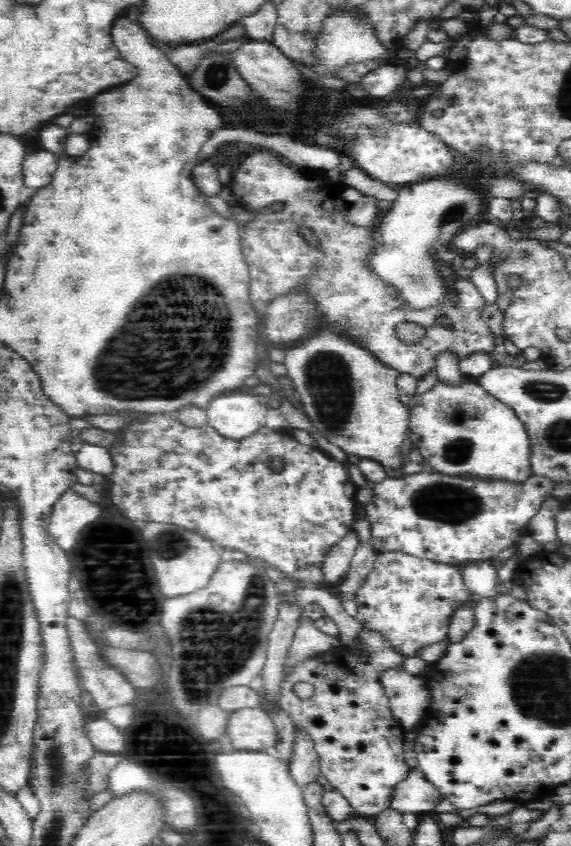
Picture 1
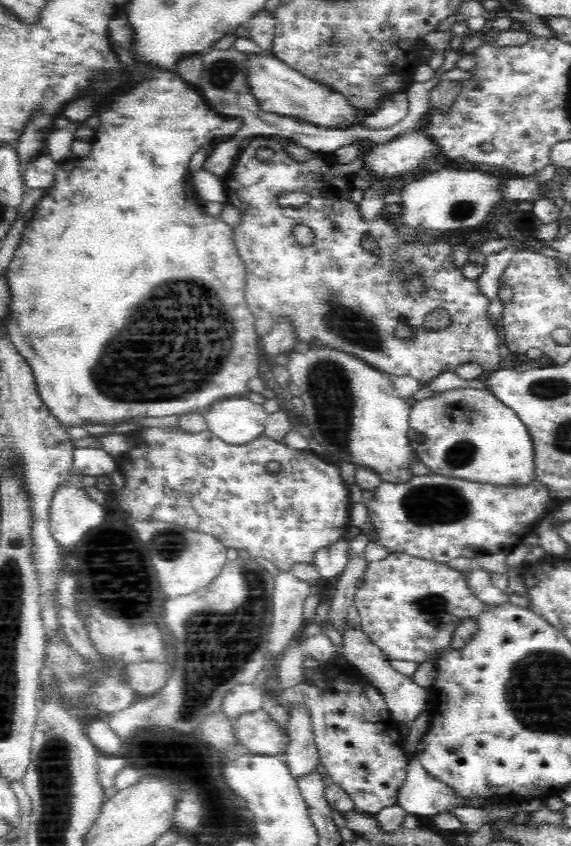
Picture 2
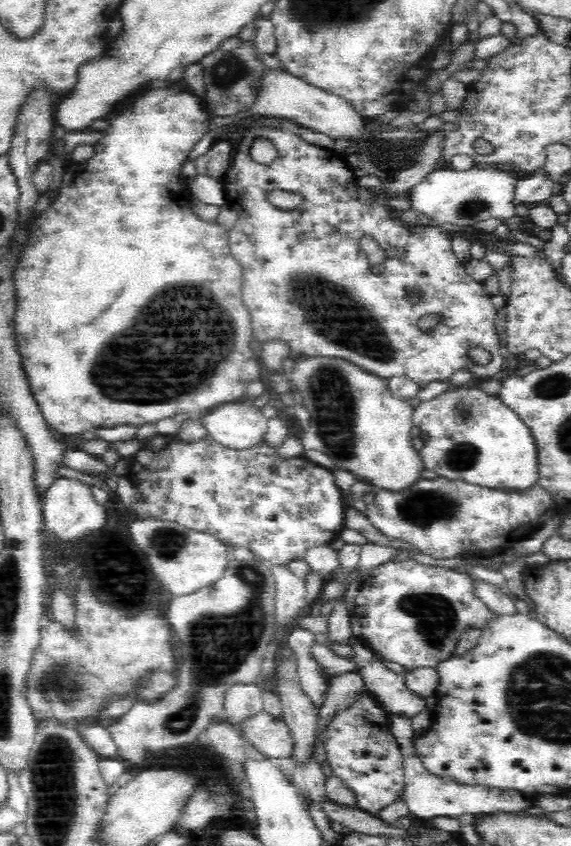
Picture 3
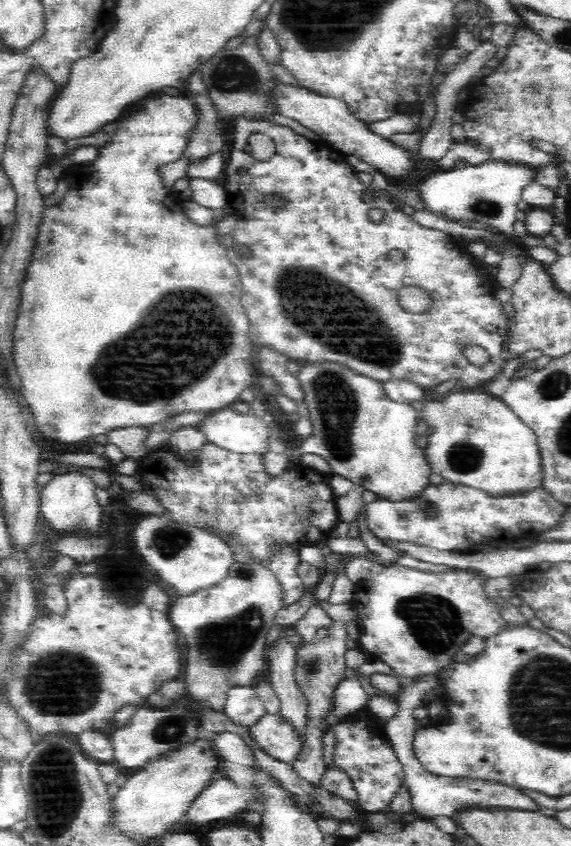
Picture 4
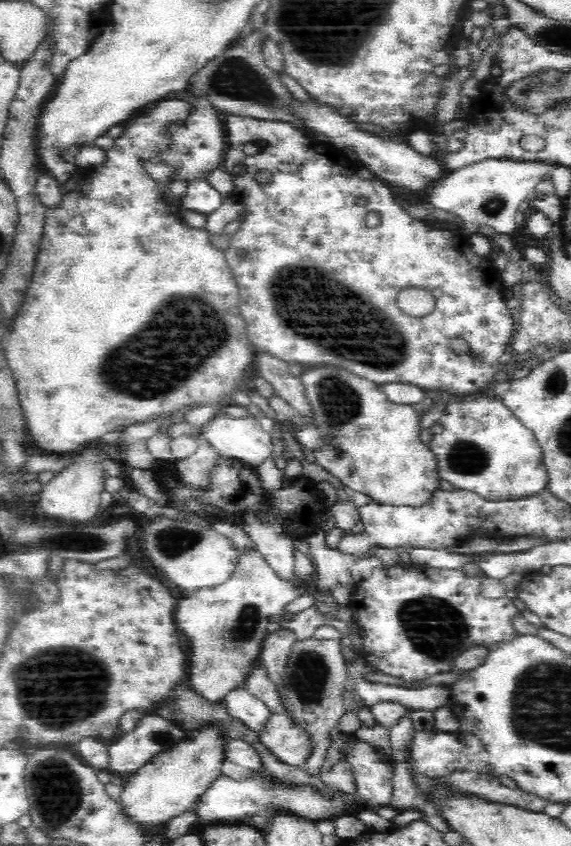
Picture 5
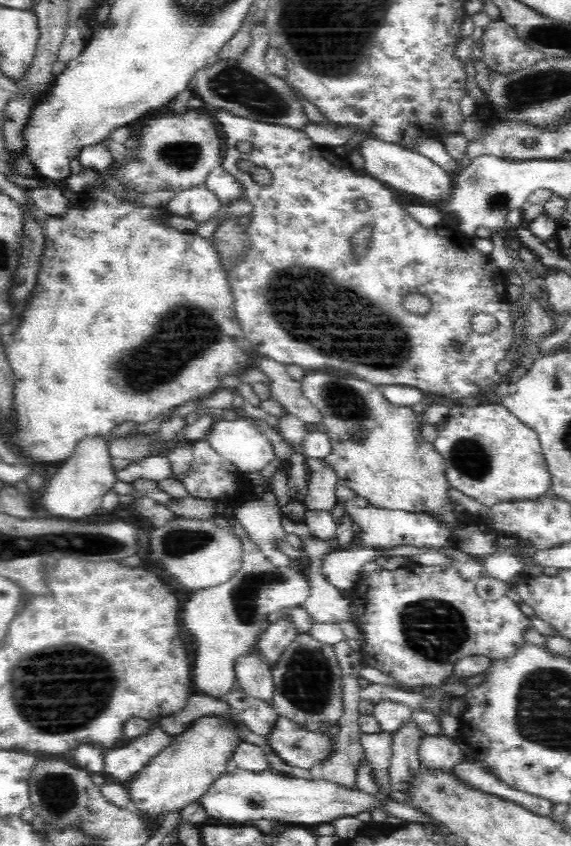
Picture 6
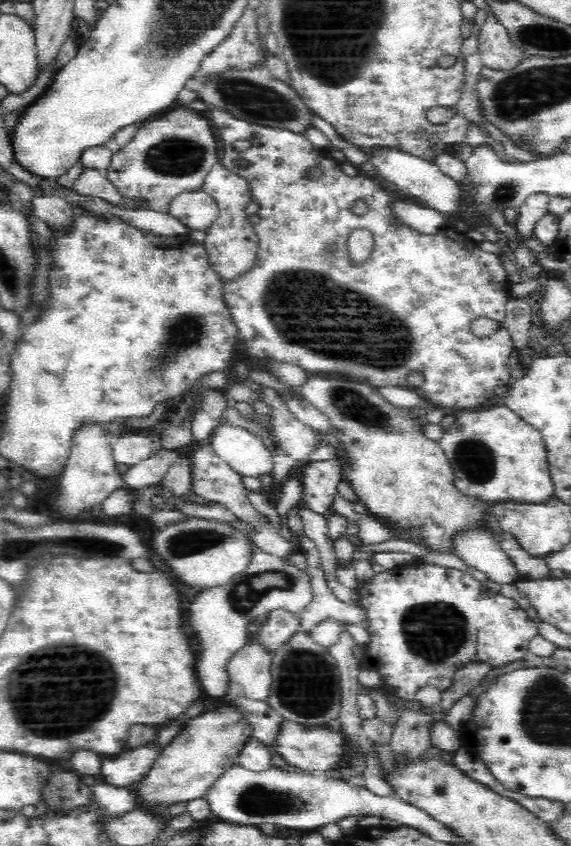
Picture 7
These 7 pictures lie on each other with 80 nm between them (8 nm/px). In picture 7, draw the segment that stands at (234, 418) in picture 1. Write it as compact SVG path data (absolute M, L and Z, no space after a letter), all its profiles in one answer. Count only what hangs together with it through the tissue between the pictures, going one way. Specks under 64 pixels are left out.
M224 422L207 443L240 478L264 478L274 470L273 456L267 445L247 429Z

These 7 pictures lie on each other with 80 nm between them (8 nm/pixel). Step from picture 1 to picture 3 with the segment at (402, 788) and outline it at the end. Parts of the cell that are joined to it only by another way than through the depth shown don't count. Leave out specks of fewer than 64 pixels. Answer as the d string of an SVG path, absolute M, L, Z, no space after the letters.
M407 714L390 715L390 732L395 744L402 755L405 788L403 799L408 803L409 813L414 819L425 820L437 816L460 817L462 814L492 813L497 811L517 812L525 811L534 802L529 795L524 795L519 789L498 788L483 784L468 784L457 780L438 776L428 771L414 751L414 728L411 717Z

